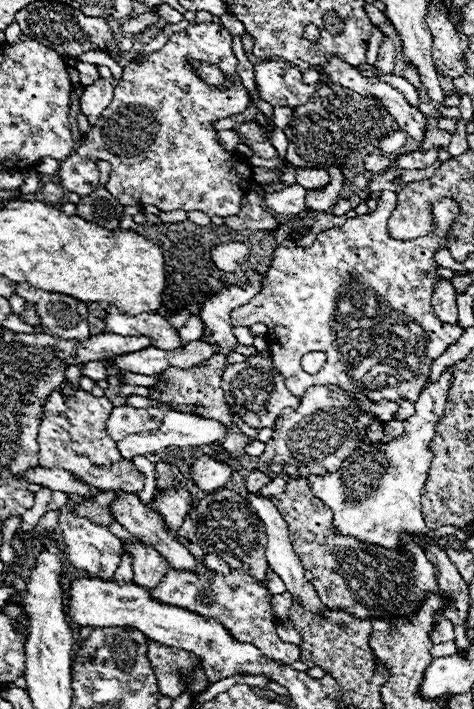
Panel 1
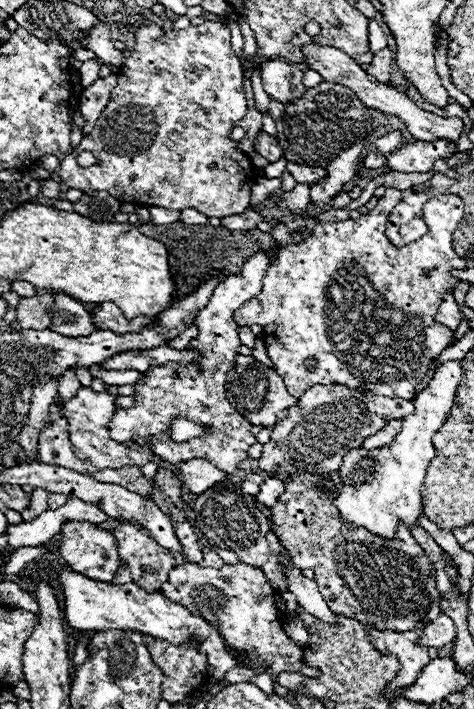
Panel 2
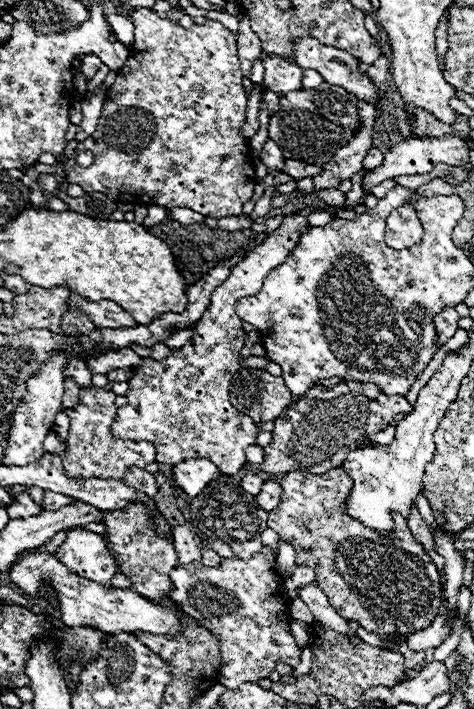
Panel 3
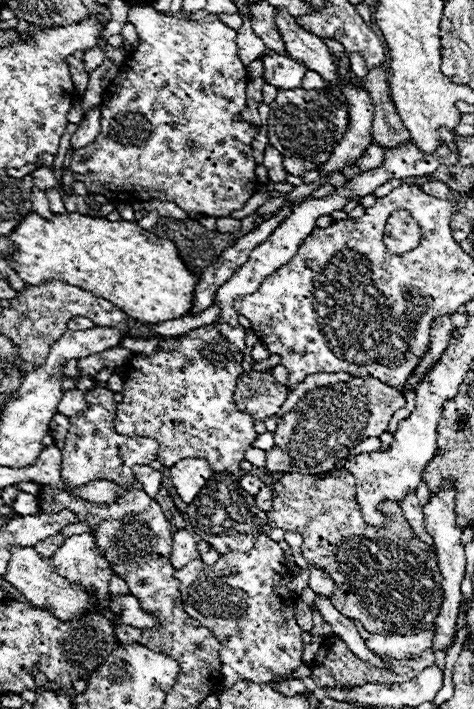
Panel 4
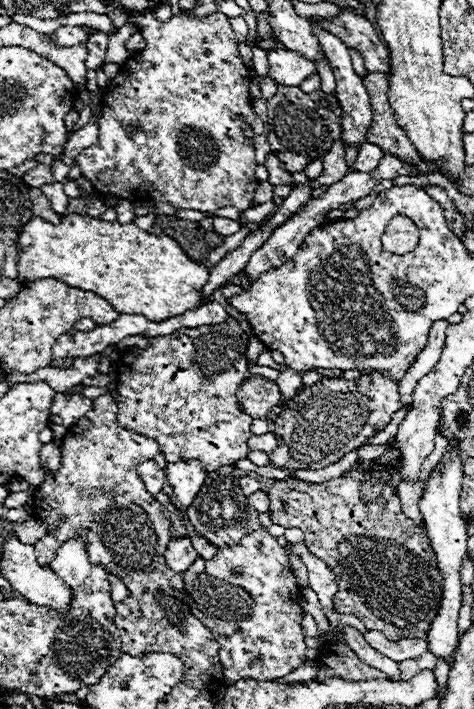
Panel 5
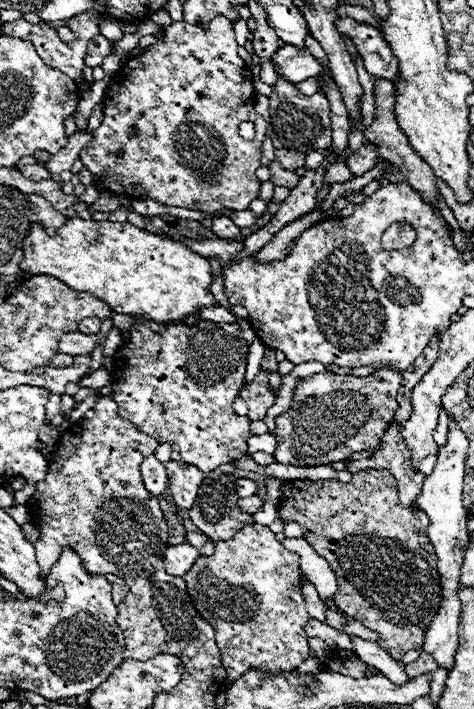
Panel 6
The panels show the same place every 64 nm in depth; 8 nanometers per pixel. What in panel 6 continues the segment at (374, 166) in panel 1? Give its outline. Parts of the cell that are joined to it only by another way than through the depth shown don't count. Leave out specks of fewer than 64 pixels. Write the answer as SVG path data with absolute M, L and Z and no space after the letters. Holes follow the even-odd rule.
M362 146L356 154L352 154L348 160L346 160L346 166L350 168L350 172L354 176L362 176L366 174L368 170L372 170L376 166L376 156L378 156L378 150L374 146Z

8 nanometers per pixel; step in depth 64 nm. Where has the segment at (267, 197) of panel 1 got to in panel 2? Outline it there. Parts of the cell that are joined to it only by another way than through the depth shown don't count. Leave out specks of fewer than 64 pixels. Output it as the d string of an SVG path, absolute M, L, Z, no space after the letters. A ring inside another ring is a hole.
M296 184L292 192L284 192L274 198L274 202L280 208L290 208L290 210L302 210L310 202L310 186L308 184Z

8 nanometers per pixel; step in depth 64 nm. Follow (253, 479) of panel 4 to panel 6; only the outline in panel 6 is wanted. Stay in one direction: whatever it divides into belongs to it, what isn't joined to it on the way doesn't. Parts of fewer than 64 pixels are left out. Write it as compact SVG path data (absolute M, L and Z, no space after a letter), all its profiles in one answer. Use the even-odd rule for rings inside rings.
M238 478L236 480L236 494L238 494L238 498L246 498L246 496L252 496L256 492L258 492L258 486L252 480L248 480L248 478Z

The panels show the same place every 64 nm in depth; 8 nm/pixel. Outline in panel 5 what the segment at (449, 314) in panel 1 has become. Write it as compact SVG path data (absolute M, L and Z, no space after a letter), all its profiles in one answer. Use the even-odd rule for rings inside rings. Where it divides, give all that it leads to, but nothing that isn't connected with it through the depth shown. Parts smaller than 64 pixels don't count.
M438 320L430 328L430 338L428 338L426 348L420 352L420 356L416 356L412 368L408 368L408 372L400 380L400 396L402 396L400 400L406 406L412 400L412 392L414 392L414 386L418 384L418 380L422 376L426 376L434 368L434 364L440 360L440 354L442 354L442 348L444 348L444 340L446 340L446 336L444 336L446 328L448 328L446 320Z

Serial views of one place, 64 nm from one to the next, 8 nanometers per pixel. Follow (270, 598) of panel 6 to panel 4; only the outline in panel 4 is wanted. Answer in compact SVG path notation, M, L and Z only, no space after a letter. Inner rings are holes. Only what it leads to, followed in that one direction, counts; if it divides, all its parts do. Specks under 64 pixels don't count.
M260 532L254 538L254 546L250 552L230 550L228 554L220 556L216 566L208 566L198 558L192 560L188 568L174 572L174 576L180 580L184 610L200 624L204 624L222 644L220 658L222 658L224 688L230 688L234 682L240 680L272 682L276 676L286 676L294 672L298 666L302 666L304 644L302 644L302 630L294 614L296 594L292 594L288 588L288 584L292 582L292 574L282 560L284 560L282 548L264 532Z

